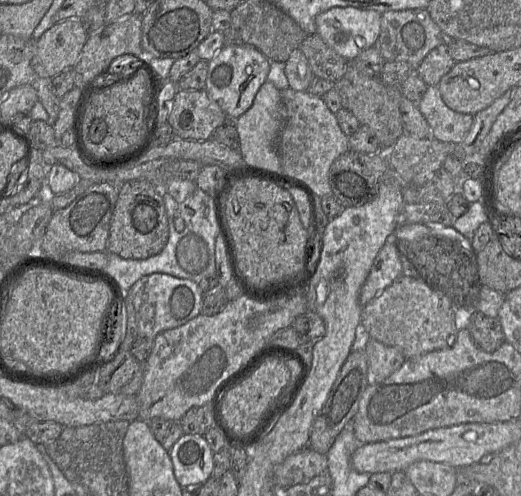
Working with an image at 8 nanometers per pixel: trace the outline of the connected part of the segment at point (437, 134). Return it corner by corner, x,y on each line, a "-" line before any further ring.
428,86
417,107
431,128
431,136
439,141
463,143
473,124
474,115
450,109
437,86

